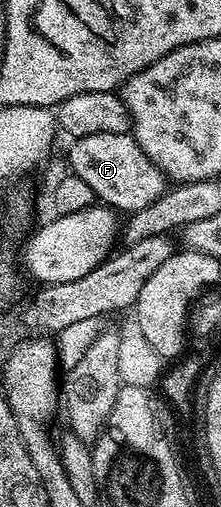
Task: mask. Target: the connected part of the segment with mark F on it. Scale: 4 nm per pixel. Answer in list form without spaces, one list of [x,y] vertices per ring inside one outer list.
[[[130,132],[124,134],[88,134],[79,136],[70,148],[69,171],[81,178],[92,189],[92,194],[103,205],[122,214],[144,210],[152,202],[164,195],[168,181],[164,173],[140,150]]]

